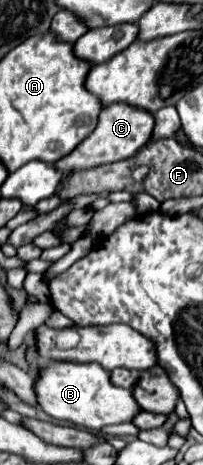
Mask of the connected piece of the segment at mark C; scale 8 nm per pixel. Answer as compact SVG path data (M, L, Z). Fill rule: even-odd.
M118 102L114 106L104 106L100 112L100 122L98 122L96 130L82 144L78 144L68 156L58 160L56 168L62 170L64 174L68 174L76 168L92 168L98 164L110 164L110 162L118 162L118 160L126 160L150 142L152 130L154 130L154 116L150 112L134 110L130 106L124 106L124 102Z

